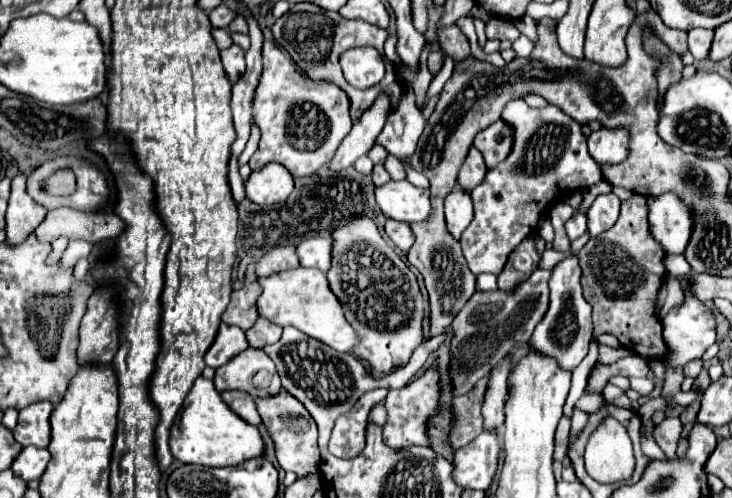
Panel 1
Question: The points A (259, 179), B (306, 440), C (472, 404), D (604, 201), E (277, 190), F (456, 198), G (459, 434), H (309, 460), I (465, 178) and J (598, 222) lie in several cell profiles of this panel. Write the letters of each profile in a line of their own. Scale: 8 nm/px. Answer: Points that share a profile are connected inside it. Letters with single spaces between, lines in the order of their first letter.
A E
B H
C G
D J
F
I

